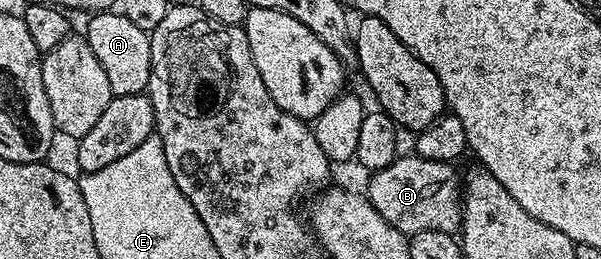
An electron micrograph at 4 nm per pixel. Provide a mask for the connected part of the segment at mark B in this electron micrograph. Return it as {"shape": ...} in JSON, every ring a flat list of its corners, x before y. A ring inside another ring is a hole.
{"shape":[[399,156,387,168,372,171,367,189,369,202,391,224,406,236,419,232,447,232,456,235,461,228,463,182,448,162,436,162,424,157]]}

